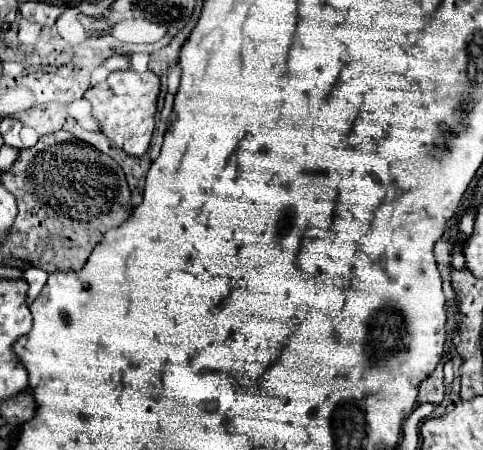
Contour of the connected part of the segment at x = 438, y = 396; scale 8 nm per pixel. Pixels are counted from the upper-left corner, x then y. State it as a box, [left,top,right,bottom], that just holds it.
[417,381,445,405]

